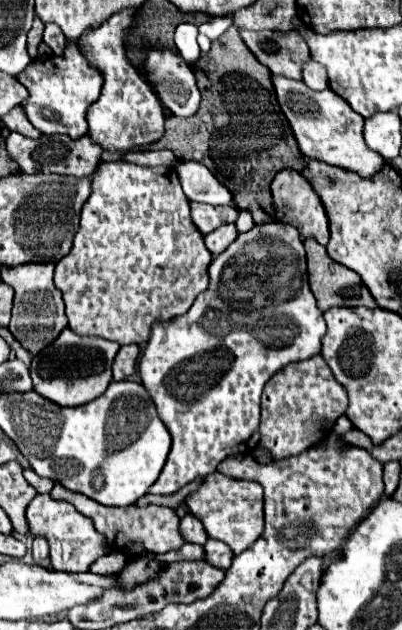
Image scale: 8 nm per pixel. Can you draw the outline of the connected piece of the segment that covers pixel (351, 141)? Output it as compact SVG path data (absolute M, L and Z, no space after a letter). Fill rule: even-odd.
M272 75L272 85L278 105L286 115L294 139L304 155L320 159L328 165L348 167L350 171L356 171L364 177L372 177L376 171L380 171L384 159L380 159L380 155L376 155L376 151L372 151L362 139L364 117L356 115L356 111L352 111L352 107L348 107L348 103L344 103L344 99L340 99L332 89L312 91L304 85L304 81L288 79L282 75Z

